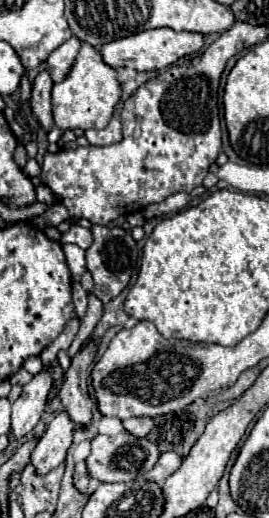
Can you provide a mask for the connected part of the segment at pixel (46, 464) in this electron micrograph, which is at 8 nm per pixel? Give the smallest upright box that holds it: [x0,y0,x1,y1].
[30,413,74,475]

